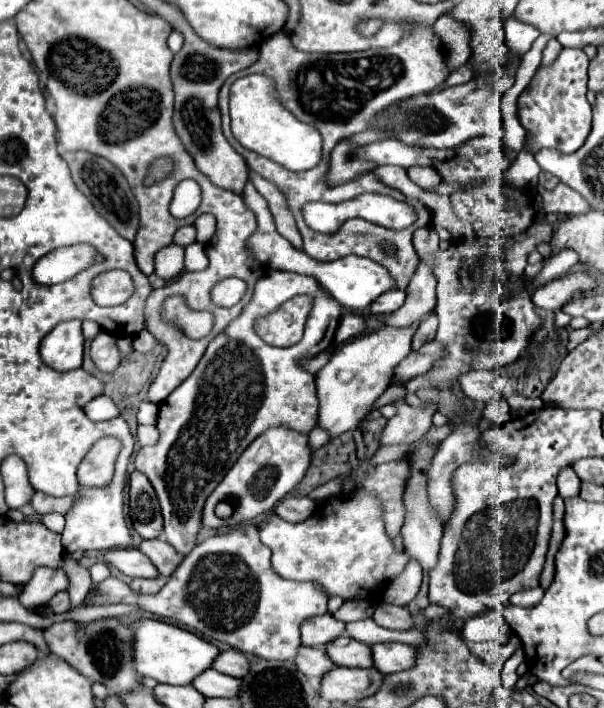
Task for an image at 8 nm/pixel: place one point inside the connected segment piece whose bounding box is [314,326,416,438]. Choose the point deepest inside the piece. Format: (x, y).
(360, 371)

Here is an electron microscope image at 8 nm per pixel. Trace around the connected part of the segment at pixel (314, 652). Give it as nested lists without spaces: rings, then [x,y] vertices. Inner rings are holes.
[[[302,646],[298,650],[298,656],[296,656],[296,666],[308,678],[322,678],[336,664],[330,660],[330,656],[326,654],[324,648],[308,648],[308,646]]]

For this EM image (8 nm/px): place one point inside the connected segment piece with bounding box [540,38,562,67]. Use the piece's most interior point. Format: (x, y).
(553, 48)

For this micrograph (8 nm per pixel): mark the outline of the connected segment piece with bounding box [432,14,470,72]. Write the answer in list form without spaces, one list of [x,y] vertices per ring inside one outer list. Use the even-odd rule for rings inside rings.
[[[446,14],[434,22],[432,30],[436,32],[436,36],[442,42],[444,56],[448,56],[448,70],[450,72],[458,70],[470,58],[470,44],[468,44],[470,34],[468,34],[468,30],[460,22],[452,20]]]

